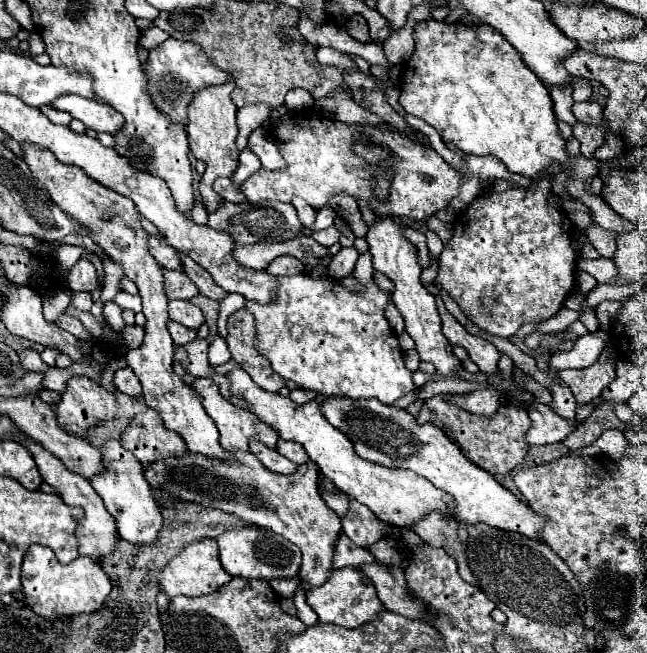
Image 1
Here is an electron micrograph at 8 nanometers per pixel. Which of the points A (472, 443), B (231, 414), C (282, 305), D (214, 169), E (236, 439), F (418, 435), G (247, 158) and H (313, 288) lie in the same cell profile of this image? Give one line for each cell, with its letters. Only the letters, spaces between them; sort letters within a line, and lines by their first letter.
A
B E
C H
D
F
G

